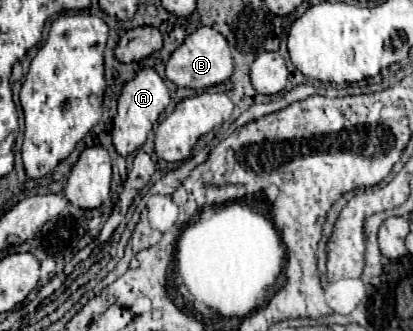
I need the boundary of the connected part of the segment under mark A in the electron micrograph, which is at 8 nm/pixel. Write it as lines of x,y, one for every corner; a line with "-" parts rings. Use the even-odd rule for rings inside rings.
142,68
132,80
128,80
118,96
118,114
114,116
114,126
112,126
116,152
122,156
128,156
138,148
142,148
148,132
152,130
154,122
158,120
158,116
164,112
168,104
170,104
168,88
154,68

